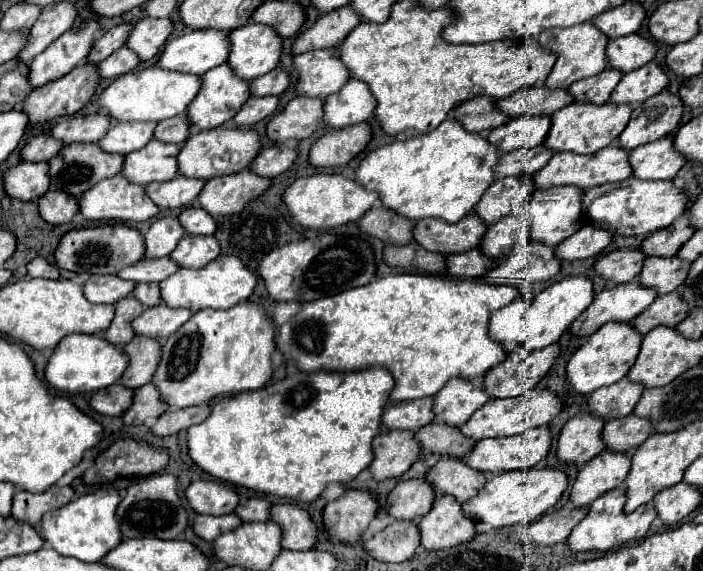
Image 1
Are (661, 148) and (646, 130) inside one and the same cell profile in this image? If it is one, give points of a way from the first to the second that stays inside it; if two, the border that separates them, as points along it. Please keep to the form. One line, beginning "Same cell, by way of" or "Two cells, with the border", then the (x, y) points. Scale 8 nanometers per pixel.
Two cells, with the border (629, 152), (632, 149), (636, 149), (636, 147), (640, 147), (640, 145), (672, 135)

